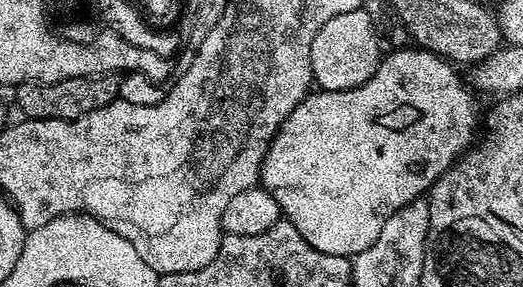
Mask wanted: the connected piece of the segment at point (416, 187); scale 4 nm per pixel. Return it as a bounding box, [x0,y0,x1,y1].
[261,45,479,257]

